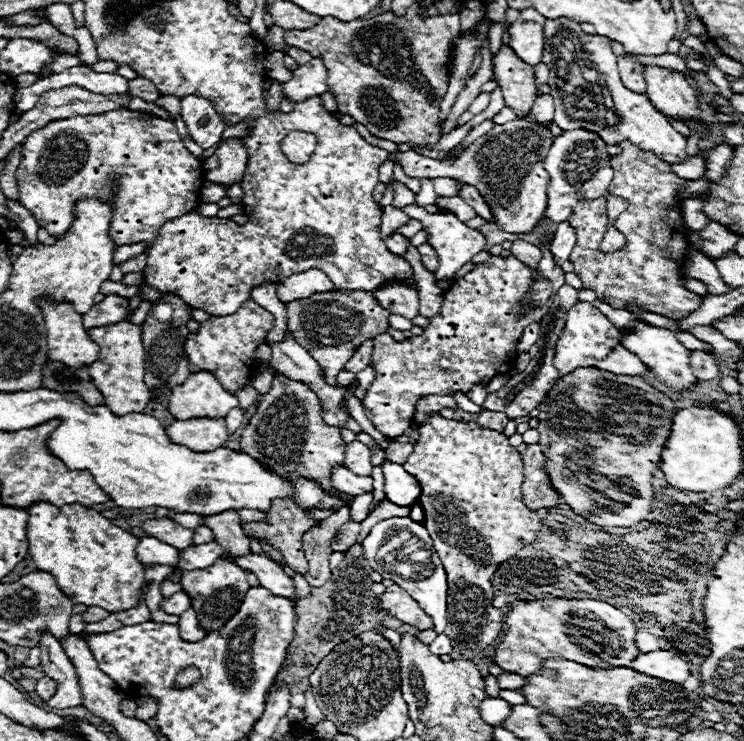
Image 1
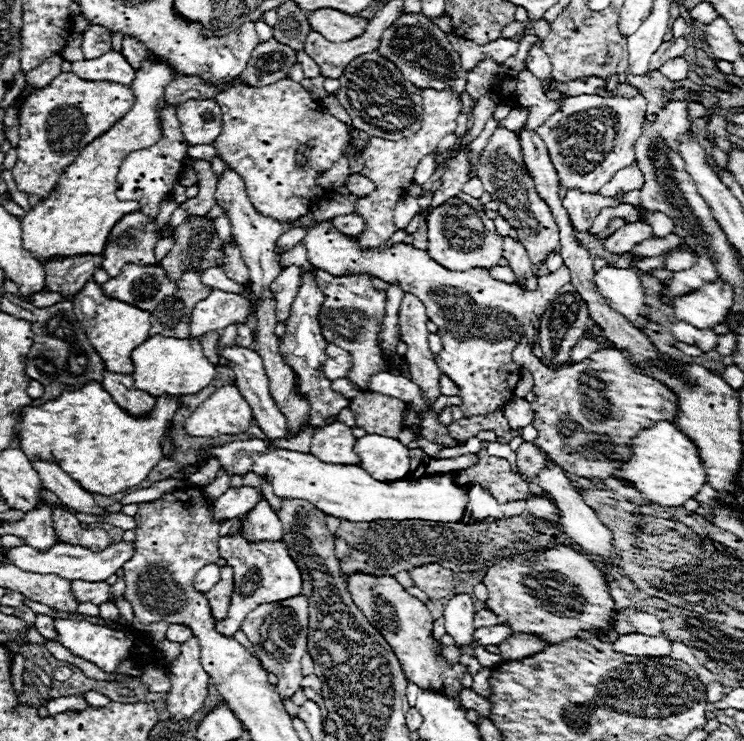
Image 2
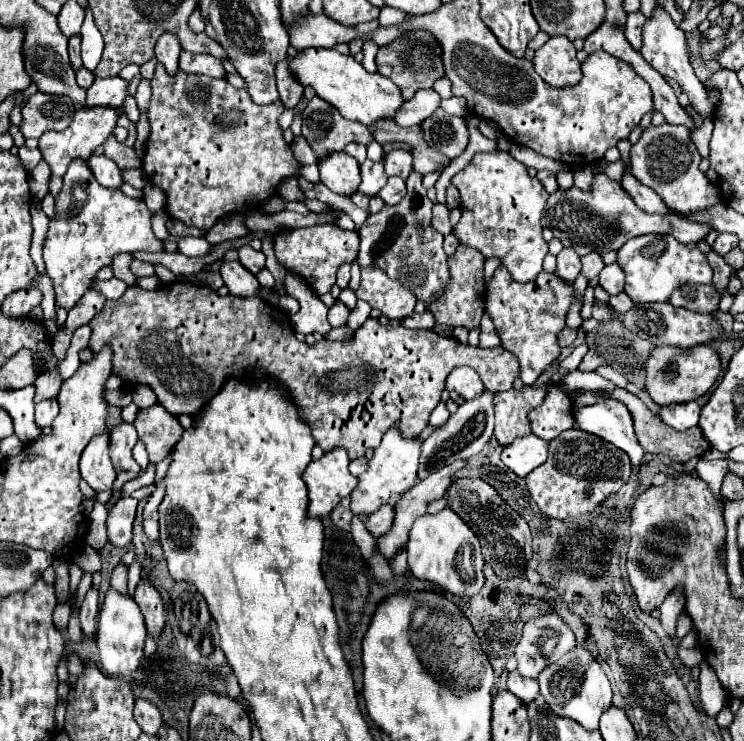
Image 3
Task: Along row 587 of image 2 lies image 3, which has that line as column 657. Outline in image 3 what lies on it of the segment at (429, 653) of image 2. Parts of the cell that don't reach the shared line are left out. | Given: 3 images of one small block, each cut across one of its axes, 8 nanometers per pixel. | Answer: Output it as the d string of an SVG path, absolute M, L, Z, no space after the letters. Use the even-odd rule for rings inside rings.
M710 344L688 348L688 352L684 352L682 348L660 346L650 352L646 364L646 392L658 404L688 402L706 394L716 382L718 374L720 374L720 356Z

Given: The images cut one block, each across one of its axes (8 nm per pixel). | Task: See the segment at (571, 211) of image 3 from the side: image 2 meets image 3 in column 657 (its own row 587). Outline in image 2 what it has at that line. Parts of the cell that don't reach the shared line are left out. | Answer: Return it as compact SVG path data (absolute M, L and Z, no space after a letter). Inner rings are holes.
M222 566L222 578L220 582L206 594L208 604L212 606L212 616L216 620L224 620L228 614L230 596L234 592L234 570L230 566Z

